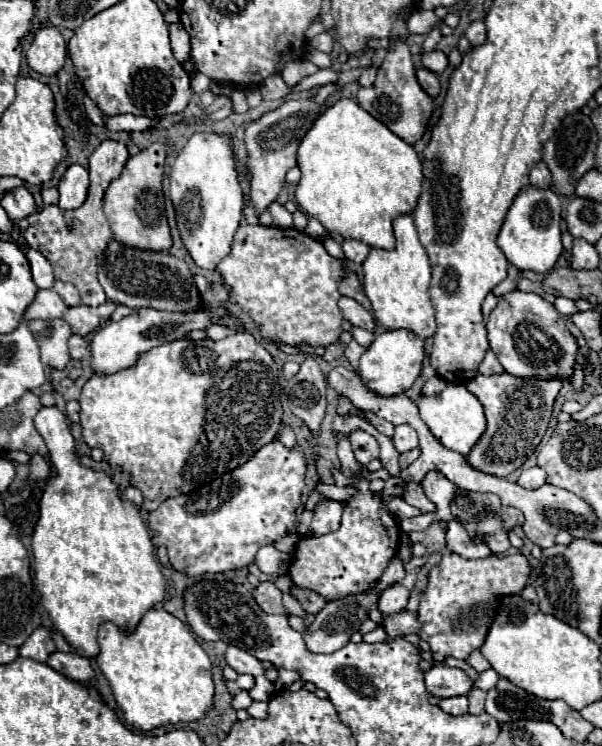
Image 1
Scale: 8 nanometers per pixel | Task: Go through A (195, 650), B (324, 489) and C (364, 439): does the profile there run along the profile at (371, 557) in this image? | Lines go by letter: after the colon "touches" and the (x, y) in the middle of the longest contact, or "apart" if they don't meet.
A: apart
B: touches (352, 495)
C: touches (354, 453)

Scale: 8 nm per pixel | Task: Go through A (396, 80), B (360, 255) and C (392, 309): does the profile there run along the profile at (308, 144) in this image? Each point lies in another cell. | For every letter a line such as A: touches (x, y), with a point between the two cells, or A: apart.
A: touches (382, 123)
B: touches (358, 240)
C: touches (393, 234)

